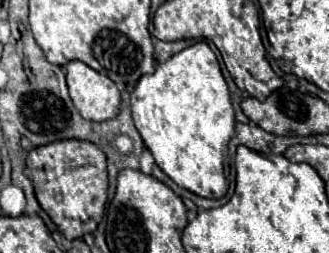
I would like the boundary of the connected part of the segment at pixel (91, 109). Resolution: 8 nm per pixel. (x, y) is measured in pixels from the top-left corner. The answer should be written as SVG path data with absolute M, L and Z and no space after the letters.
M70 61L66 69L70 97L84 119L100 123L120 113L120 91L112 79L82 61Z

